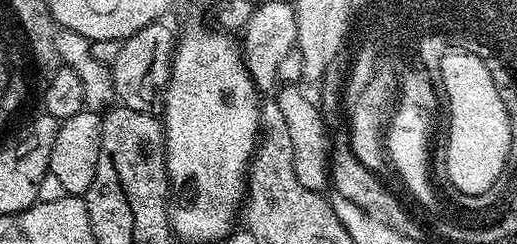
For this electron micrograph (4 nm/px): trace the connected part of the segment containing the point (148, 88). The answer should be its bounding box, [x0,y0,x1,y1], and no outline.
[110,20,176,112]

